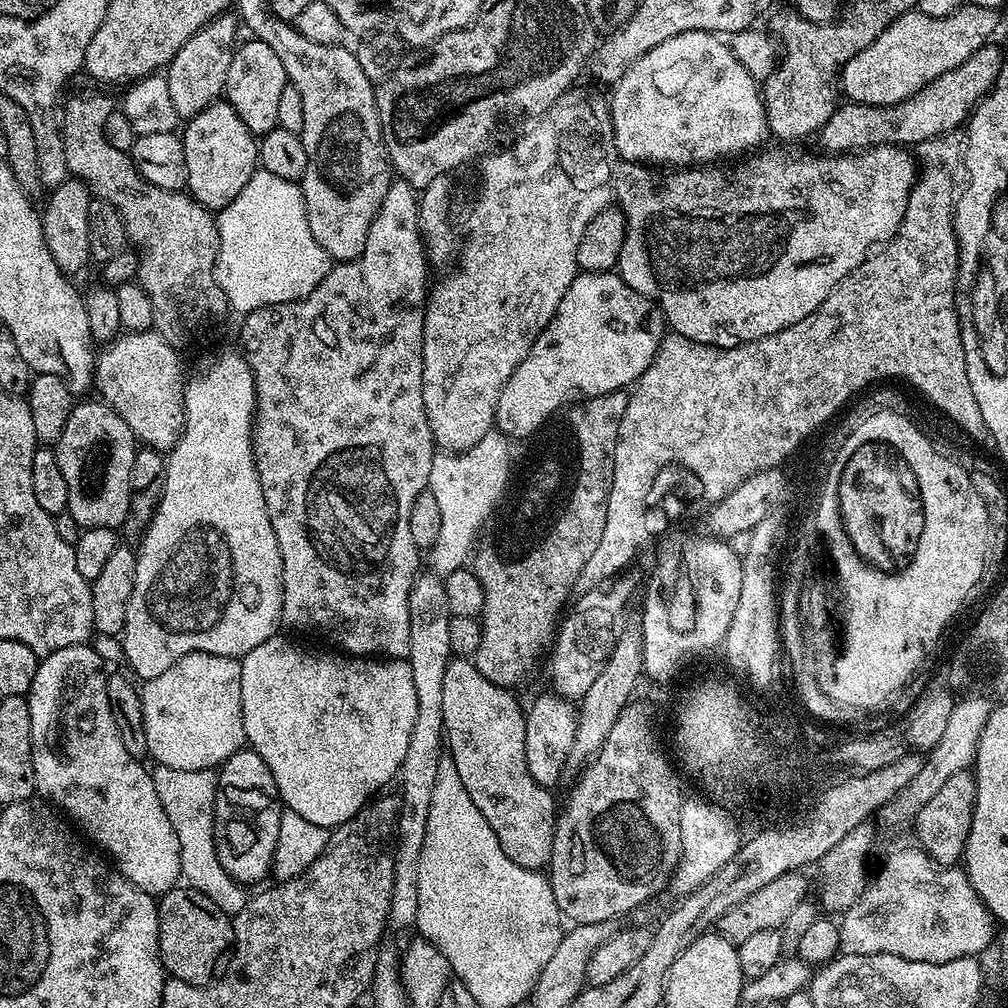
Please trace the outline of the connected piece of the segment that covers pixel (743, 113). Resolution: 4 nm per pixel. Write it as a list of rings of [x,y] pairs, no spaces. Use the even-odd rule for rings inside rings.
[[[687,32],[686,34],[678,34],[674,38],[666,38],[666,42],[654,46],[654,50],[650,50],[642,58],[633,62],[626,70],[624,77],[616,81],[611,89],[611,92],[613,91],[612,100],[610,99],[612,129],[614,130],[616,151],[625,161],[647,162],[652,166],[664,166],[660,164],[700,166],[705,162],[715,161],[712,160],[715,156],[728,156],[731,152],[744,152],[747,148],[758,147],[764,139],[769,139],[767,114],[764,113],[764,104],[761,100],[761,89],[758,87],[758,82],[746,70],[746,66],[742,66],[742,62],[738,62],[738,58],[732,53],[731,47],[725,41],[723,44],[720,40],[723,39],[719,35],[710,32]]]

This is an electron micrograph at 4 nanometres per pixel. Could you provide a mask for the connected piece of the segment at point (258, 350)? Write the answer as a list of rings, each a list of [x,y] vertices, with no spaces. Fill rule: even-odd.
[[[393,179],[391,186],[386,190],[386,198],[382,198],[382,206],[370,226],[366,246],[357,260],[345,260],[329,267],[322,282],[318,282],[318,286],[314,286],[314,290],[309,296],[303,296],[301,300],[291,300],[281,304],[261,304],[260,307],[243,317],[244,325],[240,328],[240,340],[244,343],[242,355],[248,361],[256,383],[252,455],[256,457],[256,473],[262,486],[268,517],[274,526],[274,534],[278,538],[284,567],[283,623],[285,625],[288,623],[290,627],[297,628],[300,632],[313,632],[316,636],[325,636],[330,643],[340,647],[337,649],[361,658],[404,658],[407,657],[410,650],[408,599],[414,572],[411,572],[411,562],[402,560],[398,556],[404,556],[408,551],[413,551],[414,545],[410,538],[408,515],[414,506],[414,498],[418,498],[418,494],[427,489],[432,457],[438,452],[438,445],[432,439],[430,422],[426,418],[426,406],[422,392],[424,311],[426,297],[430,292],[430,283],[428,284],[430,271],[424,257],[425,244],[419,228],[419,206],[417,189],[402,179]],[[320,356],[326,356],[324,362],[328,364],[326,366],[328,378],[324,376],[322,380],[320,380]],[[324,404],[328,406],[328,414],[330,412],[334,414],[332,422],[336,422],[336,424],[340,422],[340,426],[346,426],[344,434],[336,434],[336,430],[332,430],[332,434],[330,434],[326,430],[326,436],[320,438],[320,414],[324,414]],[[348,444],[368,446],[370,448],[368,452],[376,450],[378,454],[366,454],[364,456],[366,464],[358,466],[356,450],[350,450],[348,454],[336,454],[338,448],[348,446]]]

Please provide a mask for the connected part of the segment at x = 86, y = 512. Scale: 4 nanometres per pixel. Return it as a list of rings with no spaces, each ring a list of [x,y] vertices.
[[[95,402],[96,404],[80,404],[77,403],[72,409],[70,418],[66,422],[66,430],[62,430],[62,438],[56,441],[54,451],[58,458],[58,466],[62,466],[62,474],[66,478],[66,490],[70,490],[70,498],[68,499],[67,512],[72,515],[74,522],[78,522],[81,529],[86,528],[110,528],[119,529],[123,525],[124,520],[128,516],[130,510],[130,494],[132,493],[132,483],[130,482],[130,474],[134,470],[134,458],[138,451],[138,441],[135,434],[130,430],[130,426],[126,423],[118,413],[112,409],[112,405],[103,402]]]

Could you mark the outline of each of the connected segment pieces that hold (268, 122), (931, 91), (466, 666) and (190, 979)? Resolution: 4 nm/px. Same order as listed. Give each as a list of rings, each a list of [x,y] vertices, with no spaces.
[[[255,38],[248,40],[246,43],[243,41],[233,51],[224,83],[224,96],[253,135],[261,136],[277,127],[279,96],[288,87],[288,79],[282,60],[268,43]]]
[[[990,42],[980,47],[966,62],[939,75],[934,82],[902,103],[886,107],[855,102],[839,105],[818,132],[821,149],[828,154],[850,154],[882,144],[915,146],[945,132],[955,131],[967,121],[976,105],[987,97],[995,87],[997,77],[1002,74],[1002,52],[994,45]]]
[[[468,658],[449,659],[446,678],[442,682],[442,718],[450,759],[456,763],[466,794],[474,798],[474,806],[482,810],[486,822],[494,830],[502,850],[524,868],[540,870],[551,861],[552,843],[556,833],[558,802],[545,785],[539,784],[528,769],[526,758],[526,712],[511,696],[507,687],[492,684]]]
[[[189,886],[174,887],[159,897],[158,911],[160,960],[165,973],[171,979],[190,984],[211,984],[217,975],[216,963],[223,961],[233,947],[233,917],[218,910],[210,898]]]

